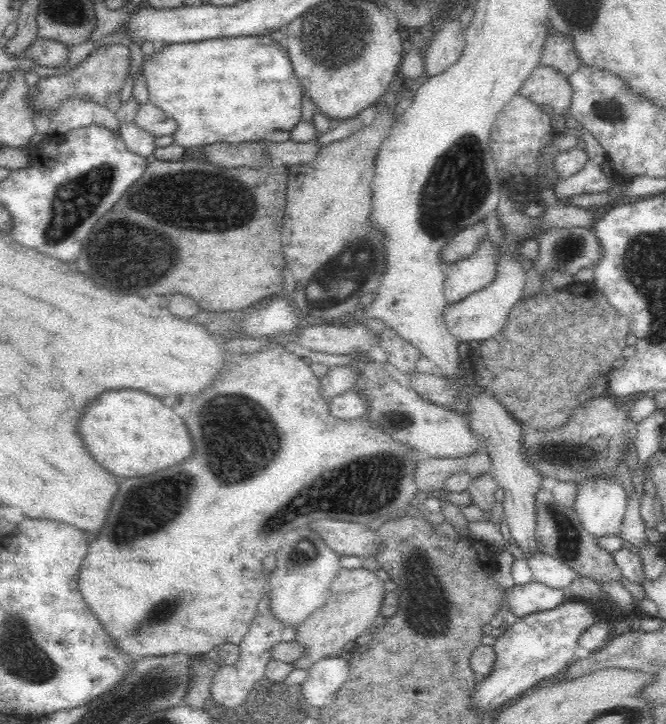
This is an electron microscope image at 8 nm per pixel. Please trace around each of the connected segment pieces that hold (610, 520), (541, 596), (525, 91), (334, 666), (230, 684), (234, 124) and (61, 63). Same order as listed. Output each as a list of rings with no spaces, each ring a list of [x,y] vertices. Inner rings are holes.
[[[588,478],[577,488],[573,510],[584,529],[597,537],[620,533],[627,503],[618,478]]]
[[[540,582],[514,585],[506,595],[508,608],[516,618],[538,611],[552,610],[567,600],[563,589],[550,588]]]
[[[538,65],[519,88],[520,95],[532,99],[539,105],[550,106],[553,110],[553,129],[559,134],[567,132],[566,118],[571,116],[572,85],[568,76],[560,69]]]
[[[328,657],[314,663],[301,683],[308,703],[318,708],[330,706],[332,696],[348,678],[349,670],[349,661],[342,657]]]
[[[266,594],[261,598],[261,601],[257,604],[255,615],[248,634],[240,641],[238,661],[229,665],[221,664],[218,672],[214,674],[214,680],[210,684],[210,698],[216,704],[224,704],[228,708],[234,708],[234,706],[242,704],[244,698],[248,696],[250,688],[264,678],[266,664],[272,659],[272,655],[270,655],[272,646],[278,644],[278,642],[294,641],[294,638],[296,638],[297,628],[283,624],[272,613],[270,595]]]
[[[267,35],[222,37],[202,40],[191,43],[170,43],[164,48],[157,48],[150,60],[142,62],[142,73],[144,73],[144,83],[148,85],[148,100],[155,104],[160,110],[172,115],[176,121],[177,128],[174,132],[176,145],[186,149],[190,147],[202,147],[215,143],[244,143],[244,142],[287,142],[290,139],[290,130],[301,120],[302,96],[304,96],[303,86],[298,77],[294,74],[293,64],[289,57],[289,50],[283,48],[280,43],[272,40]]]
[[[37,35],[34,42],[24,50],[22,55],[42,66],[64,68],[70,58],[69,50],[70,48],[61,42]]]

